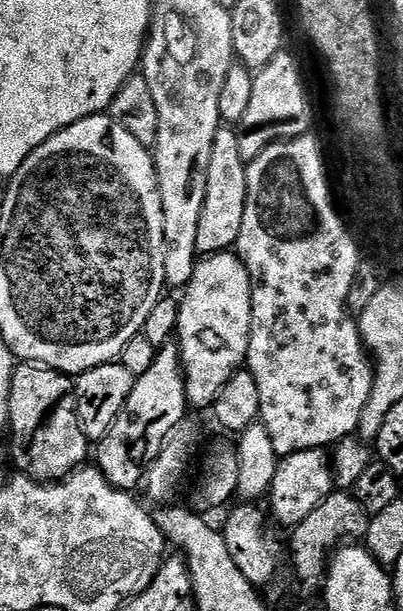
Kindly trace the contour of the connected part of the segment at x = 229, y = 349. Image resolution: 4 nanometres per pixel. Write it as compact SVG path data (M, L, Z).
M234 252L212 254L201 259L190 283L185 287L186 299L181 299L178 307L178 339L176 345L180 351L182 368L186 380L186 400L191 407L213 407L218 393L228 384L228 380L237 370L243 369L246 353L250 347L250 325L252 324L252 292L250 272L242 265L242 259Z

